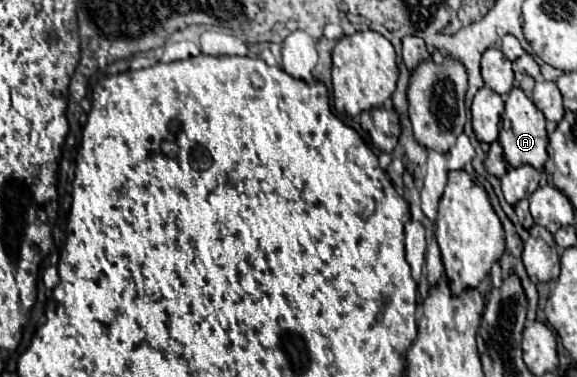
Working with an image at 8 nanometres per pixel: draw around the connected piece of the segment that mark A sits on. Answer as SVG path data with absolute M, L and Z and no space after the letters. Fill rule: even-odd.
M511 88L511 92L505 98L505 116L503 126L499 132L499 144L505 150L507 162L517 168L521 164L531 164L535 168L543 168L547 162L547 132L545 132L545 116L535 106L535 102L519 88Z

